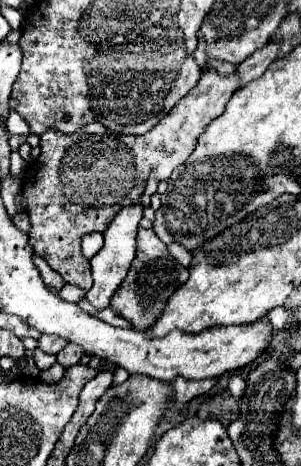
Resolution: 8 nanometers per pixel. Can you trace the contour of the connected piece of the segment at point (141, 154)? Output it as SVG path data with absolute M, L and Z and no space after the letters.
M202 71L202 77L198 85L178 101L178 105L148 133L144 135L116 135L110 129L106 129L100 123L88 123L82 129L78 129L72 135L60 133L56 129L48 129L40 135L40 155L24 171L24 183L22 193L26 197L26 213L30 217L30 241L34 245L34 251L54 269L62 275L66 283L78 285L82 289L92 287L92 275L90 275L90 263L82 253L82 237L94 231L106 231L108 223L118 215L118 211L126 205L134 205L140 201L144 185L150 177L150 171L158 181L168 181L172 171L182 165L190 153L194 151L198 137L204 133L204 129L224 113L226 103L230 101L232 93L238 89L238 77L232 73L230 77L222 77L216 71Z

